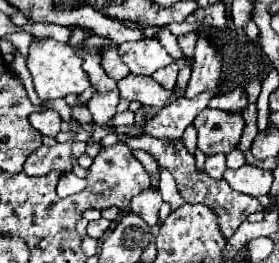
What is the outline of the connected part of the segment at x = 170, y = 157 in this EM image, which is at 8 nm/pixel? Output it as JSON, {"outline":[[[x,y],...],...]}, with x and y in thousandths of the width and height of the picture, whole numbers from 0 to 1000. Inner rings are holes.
{"outline":[[[509,510],[502,525],[459,525],[452,548],[466,555],[466,570],[523,570],[530,586],[545,586],[559,601],[559,616],[573,631],[588,631],[595,646],[609,646],[609,662],[624,669],[631,700],[638,700],[638,722],[652,738],[652,753],[674,768],[674,776],[738,776],[753,783],[774,821],[781,821],[781,859],[789,859],[789,882],[803,890],[803,905],[824,905],[853,859],[910,806],[939,798],[939,776],[925,768],[925,753],[910,745],[889,745],[889,738],[860,738],[860,730],[839,730],[810,684],[767,684],[753,669],[738,669],[731,654],[717,654],[703,639],[703,608],[695,608],[695,586],[681,586],[659,555],[652,532],[588,532],[588,525],[545,525],[530,510]]]}

